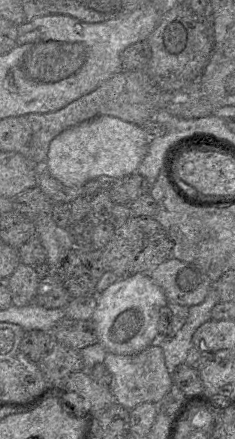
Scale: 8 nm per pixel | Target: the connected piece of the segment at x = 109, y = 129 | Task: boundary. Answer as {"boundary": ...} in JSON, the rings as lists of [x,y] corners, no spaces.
{"boundary":[[[101,115],[101,116],[96,116],[92,119],[86,120],[80,124],[77,124],[75,126],[69,127],[62,131],[60,134],[58,134],[51,142],[49,145],[49,150],[48,150],[48,155],[46,157],[46,160],[44,162],[44,165],[38,165],[38,166],[43,166],[44,169],[55,179],[60,181],[62,184],[65,186],[70,186],[70,187],[78,187],[82,186],[86,182],[88,182],[91,179],[100,177],[100,176],[107,176],[110,178],[126,178],[129,175],[137,172],[137,168],[142,161],[145,153],[147,150],[147,135],[144,131],[144,128],[141,126],[138,126],[134,123],[126,122],[124,120],[121,120],[117,117],[113,116],[108,116],[108,115]]]}

